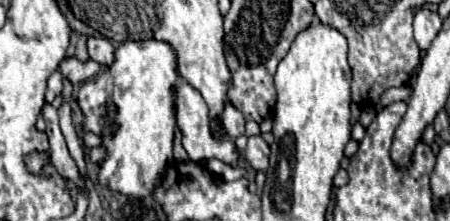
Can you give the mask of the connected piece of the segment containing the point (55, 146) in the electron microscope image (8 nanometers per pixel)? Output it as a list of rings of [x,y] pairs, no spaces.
[[[51,105],[43,107],[43,119],[47,123],[47,135],[49,135],[49,143],[51,143],[51,161],[57,167],[59,175],[63,175],[63,179],[71,181],[79,191],[85,189],[85,179],[79,175],[79,169],[73,161],[73,157],[69,155],[65,137],[59,129],[59,119],[57,119],[57,109],[53,109]]]

